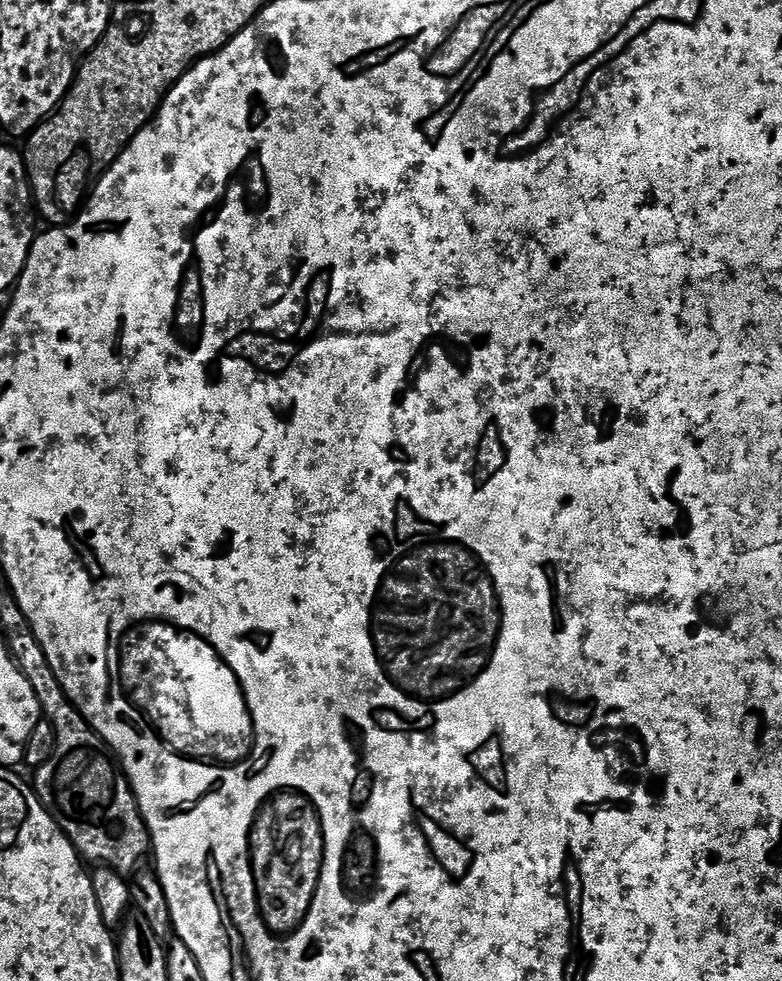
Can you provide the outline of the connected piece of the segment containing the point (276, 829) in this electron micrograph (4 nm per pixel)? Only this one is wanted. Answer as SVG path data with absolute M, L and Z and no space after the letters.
M280 784L280 788L272 788L260 804L256 804L256 812L252 812L252 824L248 824L248 845L246 846L246 866L244 867L244 878L246 881L246 904L250 909L250 919L260 923L260 928L268 932L268 940L282 940L291 936L301 924L304 923L306 914L312 905L312 899L316 897L316 887L320 884L320 872L324 868L324 831L320 825L320 811L316 805L316 796L296 784Z

